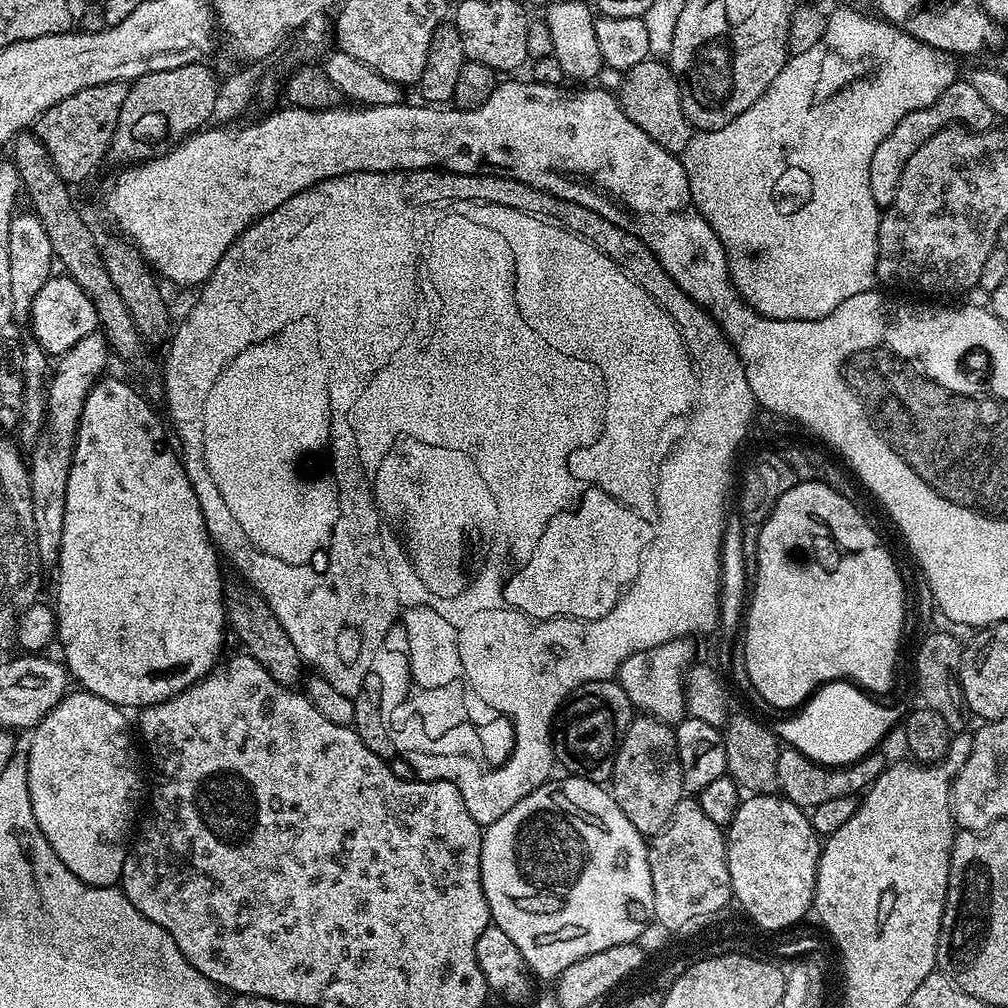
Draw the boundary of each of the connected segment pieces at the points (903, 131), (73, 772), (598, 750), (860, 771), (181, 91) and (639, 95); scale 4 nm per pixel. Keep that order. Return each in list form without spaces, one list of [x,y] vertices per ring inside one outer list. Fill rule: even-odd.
[[[968,78],[957,79],[933,104],[906,114],[906,118],[902,118],[902,122],[898,122],[898,126],[894,126],[892,133],[884,139],[882,146],[874,150],[874,158],[870,158],[870,190],[874,194],[876,204],[887,206],[892,203],[900,185],[900,175],[910,154],[914,154],[920,144],[934,138],[938,130],[949,126],[967,126],[973,130],[983,130],[993,127],[993,124],[993,112],[975,86]]]
[[[72,690],[31,733],[26,783],[32,816],[58,858],[88,887],[113,887],[123,877],[125,859],[130,851],[128,835],[140,808],[140,791],[144,784],[140,781],[140,768],[132,753],[132,736],[124,716],[127,715],[115,704],[106,702],[106,698]]]
[[[615,679],[591,680],[578,686],[558,713],[554,748],[559,763],[561,760],[573,776],[583,776],[585,780],[597,782],[611,781],[616,752],[633,719],[630,698],[626,698],[626,690],[622,690]]]
[[[784,746],[778,754],[777,782],[784,799],[794,802],[800,808],[811,810],[822,802],[833,801],[834,798],[859,797],[884,773],[885,767],[886,763],[880,750],[873,750],[851,764],[829,766],[816,763],[794,747]]]
[[[207,63],[187,64],[174,70],[151,72],[135,81],[129,87],[128,97],[122,106],[122,114],[118,118],[116,136],[112,140],[111,155],[120,156],[124,152],[125,161],[143,162],[152,159],[157,153],[163,154],[169,148],[180,143],[189,134],[201,131],[209,123],[214,100],[219,95],[218,77],[207,68]]]
[[[649,58],[628,69],[623,80],[619,85],[621,88],[618,99],[630,120],[642,130],[646,130],[646,134],[650,134],[650,138],[654,138],[654,142],[658,142],[667,152],[683,153],[692,141],[694,129],[684,113],[680,83],[672,69],[663,59]]]

